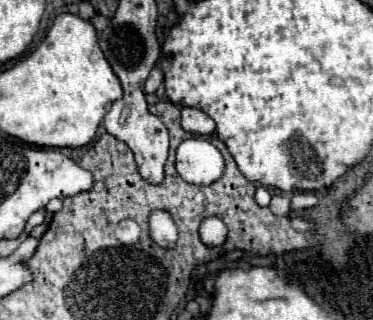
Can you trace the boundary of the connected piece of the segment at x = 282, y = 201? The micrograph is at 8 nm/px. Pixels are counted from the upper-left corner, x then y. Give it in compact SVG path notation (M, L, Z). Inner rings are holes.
M287 195L272 196L269 209L277 216L287 216L290 211L290 197Z

